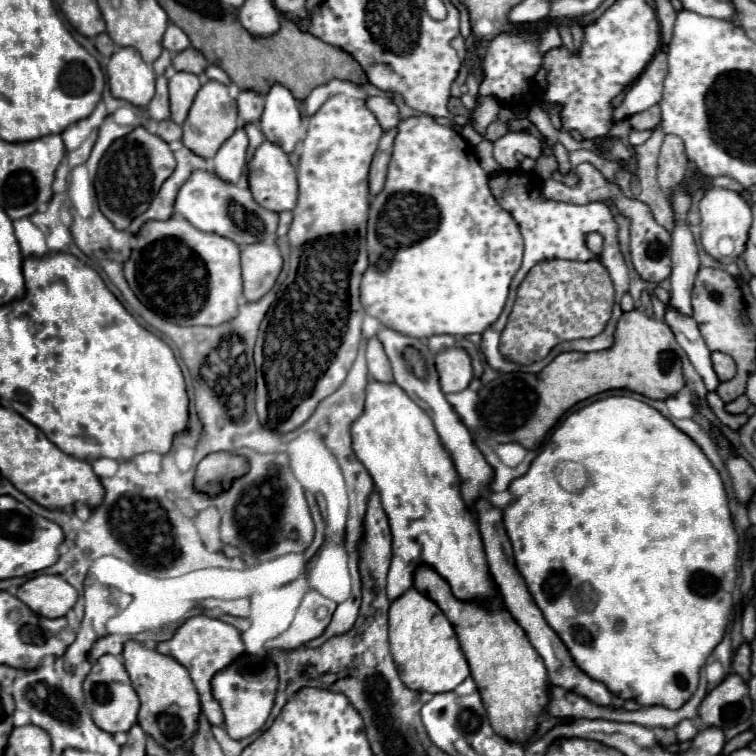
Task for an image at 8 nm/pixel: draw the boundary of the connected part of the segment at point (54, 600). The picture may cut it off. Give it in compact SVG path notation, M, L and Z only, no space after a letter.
M38 574L20 586L16 596L32 612L46 618L60 618L76 604L78 592L62 576Z

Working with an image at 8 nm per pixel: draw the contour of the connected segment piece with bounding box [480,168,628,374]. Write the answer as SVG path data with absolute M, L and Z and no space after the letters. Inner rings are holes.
M514 168L514 170L500 170L496 174L490 174L488 176L490 180L490 188L492 188L492 194L494 198L498 200L498 204L508 210L514 220L518 222L520 226L520 232L524 236L524 262L520 266L520 270L516 272L512 284L510 284L510 296L508 296L508 302L506 302L506 308L504 308L504 314L498 318L498 322L494 322L484 334L482 334L482 342L480 342L480 350L482 354L486 356L488 364L500 364L500 372L530 372L530 374L538 374L544 366L548 366L558 354L562 352L570 352L570 350L580 350L580 352L594 352L594 350L606 350L612 346L612 334L614 334L614 328L616 328L616 322L618 318L622 316L622 310L620 310L620 298L626 294L628 290L628 266L622 258L622 252L620 252L620 244L618 244L618 224L614 222L614 216L612 216L612 210L608 208L608 204L604 202L590 202L586 206L574 206L574 204L566 204L566 202L556 202L556 200L544 200L542 198L542 178L536 174L536 172L524 172L522 168ZM588 232L598 232L604 239L603 252L599 257L596 257L588 248L586 248L586 234ZM552 258L566 258L566 260L582 260L582 262L588 262L598 258L602 264L606 267L610 278L612 278L612 284L616 288L616 304L614 304L614 312L612 312L612 318L606 326L606 330L602 334L598 334L596 338L588 338L588 340L570 340L570 342L560 342L558 346L552 348L552 352L546 356L546 360L540 360L540 362L534 362L532 366L518 366L518 364L512 364L512 362L506 362L504 356L500 354L498 350L498 340L500 340L500 332L504 330L504 324L506 324L506 318L510 314L510 308L514 304L514 298L516 298L516 288L518 284L524 280L524 276L528 274L528 270L542 262L542 260L552 260Z

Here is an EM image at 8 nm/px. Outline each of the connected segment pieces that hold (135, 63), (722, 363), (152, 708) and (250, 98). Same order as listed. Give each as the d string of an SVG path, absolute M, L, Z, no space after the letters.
M118 48L106 66L108 86L114 98L144 108L154 96L156 74L134 48Z
M712 352L712 366L716 370L716 376L720 378L720 382L732 380L736 376L736 364L728 354L722 352Z
M128 640L124 644L122 658L126 672L132 680L132 686L142 702L138 712L138 724L148 736L152 736L164 748L180 748L196 732L200 714L198 692L194 682L190 680L188 670L184 670L184 666L180 666L180 662L176 662L172 656L164 656L156 650L150 650L136 640Z
M244 90L238 96L238 116L244 124L250 122L258 122L264 110L264 96L252 92L252 90Z

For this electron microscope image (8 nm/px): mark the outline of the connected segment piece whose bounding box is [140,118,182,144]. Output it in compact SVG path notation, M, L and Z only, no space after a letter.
M144 118L144 120L140 120L140 126L144 126L150 134L156 134L158 138L162 138L162 140L168 142L168 144L182 138L182 128L180 128L176 122L172 122L172 120L152 122L150 118Z

